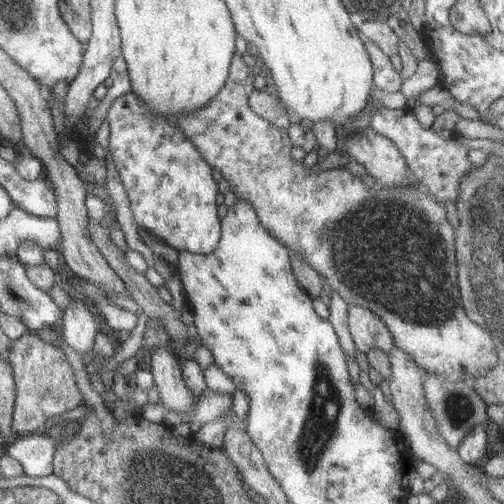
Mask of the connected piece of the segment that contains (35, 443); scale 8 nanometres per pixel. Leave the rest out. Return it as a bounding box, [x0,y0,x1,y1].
[7,434,67,478]

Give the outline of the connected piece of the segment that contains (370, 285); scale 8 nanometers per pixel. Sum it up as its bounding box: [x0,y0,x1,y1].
[171,53,499,381]

